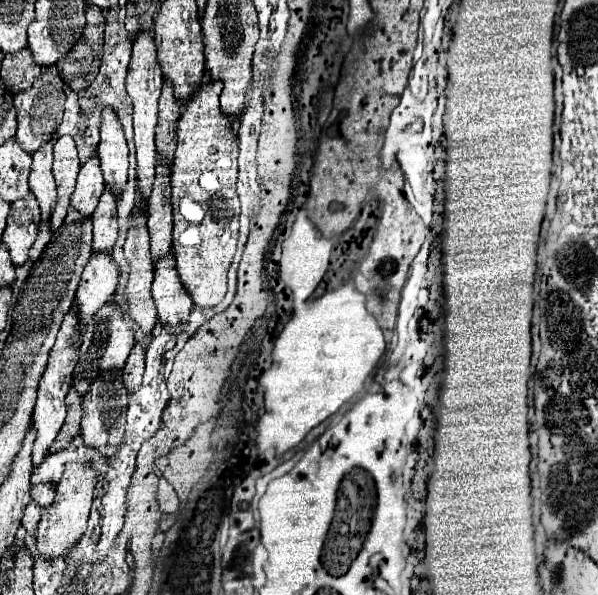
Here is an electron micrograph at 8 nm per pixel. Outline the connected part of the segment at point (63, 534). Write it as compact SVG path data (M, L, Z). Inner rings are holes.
M72 461L66 465L66 469L56 485L56 499L48 509L44 509L38 529L36 529L40 557L60 557L76 545L76 541L80 539L80 535L86 529L96 479L98 479L98 473L90 463Z

